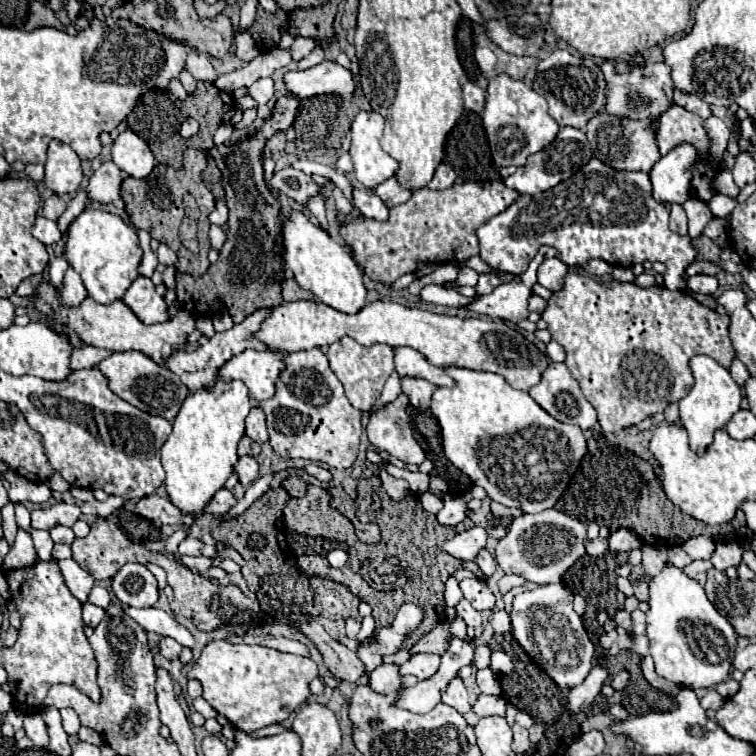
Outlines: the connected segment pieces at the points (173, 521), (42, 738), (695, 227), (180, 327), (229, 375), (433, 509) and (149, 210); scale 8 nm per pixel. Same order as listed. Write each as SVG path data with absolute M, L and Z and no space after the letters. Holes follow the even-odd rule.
M157 493L147 495L139 499L137 503L129 505L129 511L141 515L143 519L151 521L155 527L161 527L165 523L169 525L193 525L197 519L191 519L191 515L179 515L175 507L171 507L171 501L165 497L159 497Z
M33 713L33 715L25 715L25 721L23 721L23 729L27 731L27 737L41 749L47 749L49 747L49 735L47 735L47 725L43 721L39 713Z
M689 197L683 203L683 209L685 209L687 217L689 217L689 237L697 239L701 235L703 227L707 225L707 221L711 219L711 211L703 201L699 201L695 197Z
M43 283L35 289L33 305L37 311L41 311L41 315L47 323L51 323L51 325L57 323L57 325L63 325L63 327L75 331L87 345L101 347L107 351L135 349L135 351L141 351L147 357L151 357L155 363L165 363L173 353L183 351L187 347L187 337L195 331L195 317L185 309L179 309L177 315L173 317L173 321L167 321L161 325L145 325L123 301L115 301L111 305L101 305L101 303L95 303L91 297L87 297L79 307L67 307L61 301L59 291L55 291L55 287L51 287L49 283Z
M245 349L243 353L231 357L219 371L219 381L239 379L249 389L249 397L259 403L275 395L275 379L283 369L283 355L273 351Z
M421 493L421 495L419 495L419 501L421 501L421 505L423 505L423 509L425 509L427 513L437 513L437 511L443 507L441 499L435 497L435 495L431 495L431 493Z
M187 149L183 157L185 157L185 165L181 169L173 169L169 165L155 165L155 169L145 179L127 177L121 183L121 197L125 201L125 211L129 213L131 223L137 229L149 231L153 239L157 239L159 243L169 245L177 253L177 259L179 259L177 261L177 271L179 273L189 273L193 277L201 277L209 267L209 261L207 261L207 253L209 253L207 215L215 207L215 197L205 187L205 183L201 181L201 173L207 167L207 153L197 151L197 149ZM187 155L189 155L189 161L187 161ZM185 193L191 193L197 199L197 205L199 205L199 211L201 211L201 215L199 215L199 255L193 255L189 249L185 249L179 241L179 237L177 237L177 229L181 225L181 219L185 217L185 213L183 213L183 195Z

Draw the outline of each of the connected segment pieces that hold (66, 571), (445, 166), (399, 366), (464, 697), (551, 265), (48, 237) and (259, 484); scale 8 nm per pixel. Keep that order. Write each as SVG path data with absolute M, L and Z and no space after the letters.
M65 559L65 561L57 561L59 563L59 569L67 581L67 587L69 591L81 601L81 603L87 603L87 595L89 591L93 589L95 585L95 579L83 571L73 559Z
M441 163L427 187L429 189L449 189L455 183L455 179L457 179L457 175L455 175L453 167L449 163Z
M397 347L395 349L395 369L401 377L421 377L439 387L453 387L455 381L439 367L431 365L425 355L411 347Z
M453 679L447 687L447 691L443 693L441 701L453 709L457 709L461 715L471 711L471 703L469 703L469 693L467 693L467 687L463 685L461 679Z
M557 257L545 259L541 263L541 267L539 267L539 273L537 273L539 283L543 287L551 289L551 291L559 291L563 287L565 275L567 275L567 265L561 259L557 259Z
M41 215L35 219L35 225L33 225L31 233L33 233L35 239L39 239L47 247L53 245L53 243L57 243L61 239L61 231L57 229L57 223L51 221L51 219L45 219Z
M271 473L269 475L263 475L263 477L259 477L247 491L245 491L245 497L231 509L231 511L227 511L227 515L229 517L237 517L237 515L241 515L255 499L259 499L267 489L269 489L269 483L271 483Z

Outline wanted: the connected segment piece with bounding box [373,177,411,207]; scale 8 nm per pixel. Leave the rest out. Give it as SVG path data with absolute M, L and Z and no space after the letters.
M395 177L383 181L379 187L373 189L373 193L375 193L377 197L381 197L381 201L383 201L387 207L401 205L401 203L405 203L405 201L411 197L411 191L399 187L399 183L397 183Z

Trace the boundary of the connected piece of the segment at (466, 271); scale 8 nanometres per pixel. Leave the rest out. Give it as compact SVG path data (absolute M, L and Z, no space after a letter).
M461 267L457 279L451 281L451 283L447 283L445 287L449 289L449 287L461 287L461 285L477 285L477 277L479 277L477 271L469 269L469 267Z

